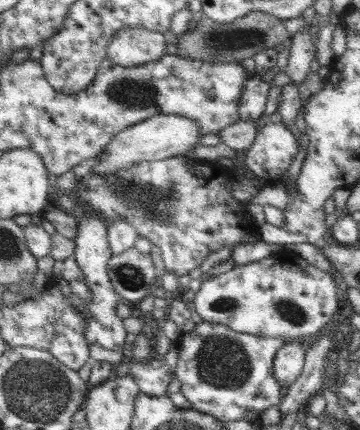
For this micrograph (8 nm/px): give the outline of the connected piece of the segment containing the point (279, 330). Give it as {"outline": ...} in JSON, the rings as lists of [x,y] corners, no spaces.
{"outline":[[[287,251],[275,252],[259,262],[235,265],[231,270],[203,281],[194,297],[195,310],[203,321],[227,326],[234,332],[289,341],[302,336],[318,335],[340,308],[337,286],[331,272],[321,271],[317,266],[307,263]]]}

